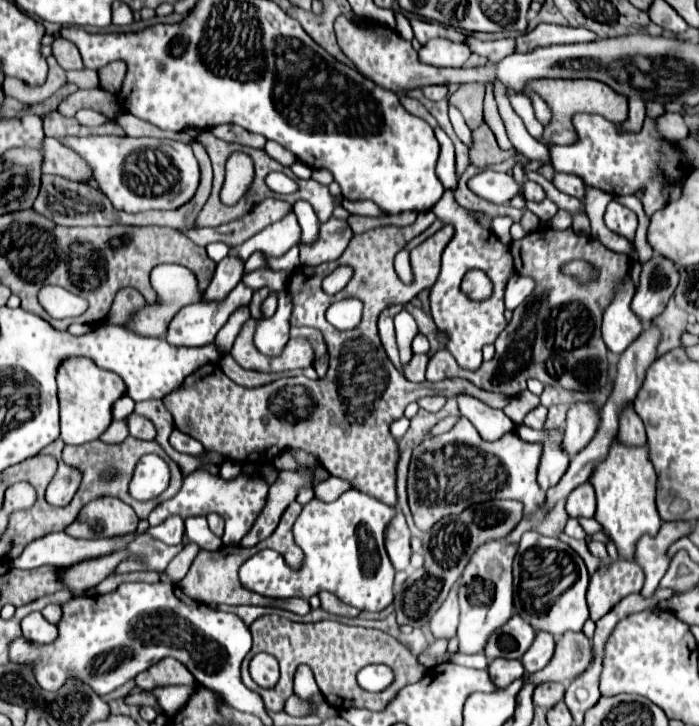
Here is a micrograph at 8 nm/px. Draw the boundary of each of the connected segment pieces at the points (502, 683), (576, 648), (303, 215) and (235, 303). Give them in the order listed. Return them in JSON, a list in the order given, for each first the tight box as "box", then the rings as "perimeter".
[{"box":[488,659,524,687],"perimeter":[[[494,659],[488,665],[488,675],[496,687],[508,687],[512,679],[518,679],[524,675],[524,667],[520,661],[510,661],[510,659]]]},{"box":[526,633,590,683],"perimeter":[[[564,633],[556,641],[556,651],[550,663],[538,671],[528,675],[526,683],[546,683],[546,681],[558,681],[558,683],[570,683],[580,673],[584,673],[590,665],[590,639],[584,633]]]},{"box":[294,201,320,242],"perimeter":[[[296,201],[294,203],[294,213],[296,213],[301,227],[300,242],[312,241],[318,235],[318,225],[320,225],[316,215],[314,215],[314,209],[306,201]]]},{"box":[166,283,252,347],"perimeter":[[[238,283],[232,289],[232,293],[228,293],[222,301],[200,301],[200,303],[194,303],[194,305],[186,305],[170,321],[166,341],[172,343],[172,345],[184,345],[184,347],[200,347],[204,343],[212,343],[216,333],[224,325],[224,319],[228,319],[228,315],[234,309],[238,309],[242,305],[248,305],[250,299],[252,299],[252,289],[246,287],[244,283]]]}]

